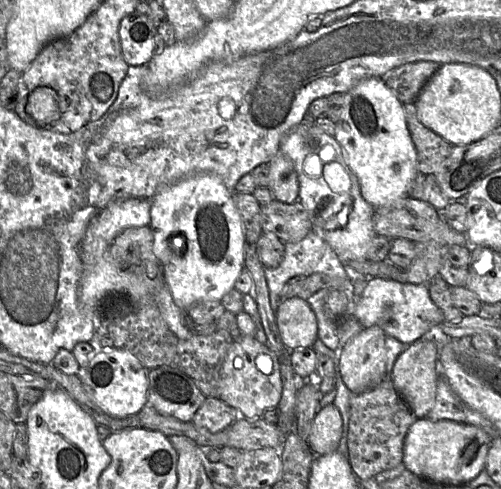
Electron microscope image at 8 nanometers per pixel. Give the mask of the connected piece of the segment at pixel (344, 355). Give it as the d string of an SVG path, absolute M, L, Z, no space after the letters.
M372 326L342 348L338 373L352 393L371 389L385 378L385 336L379 326Z

